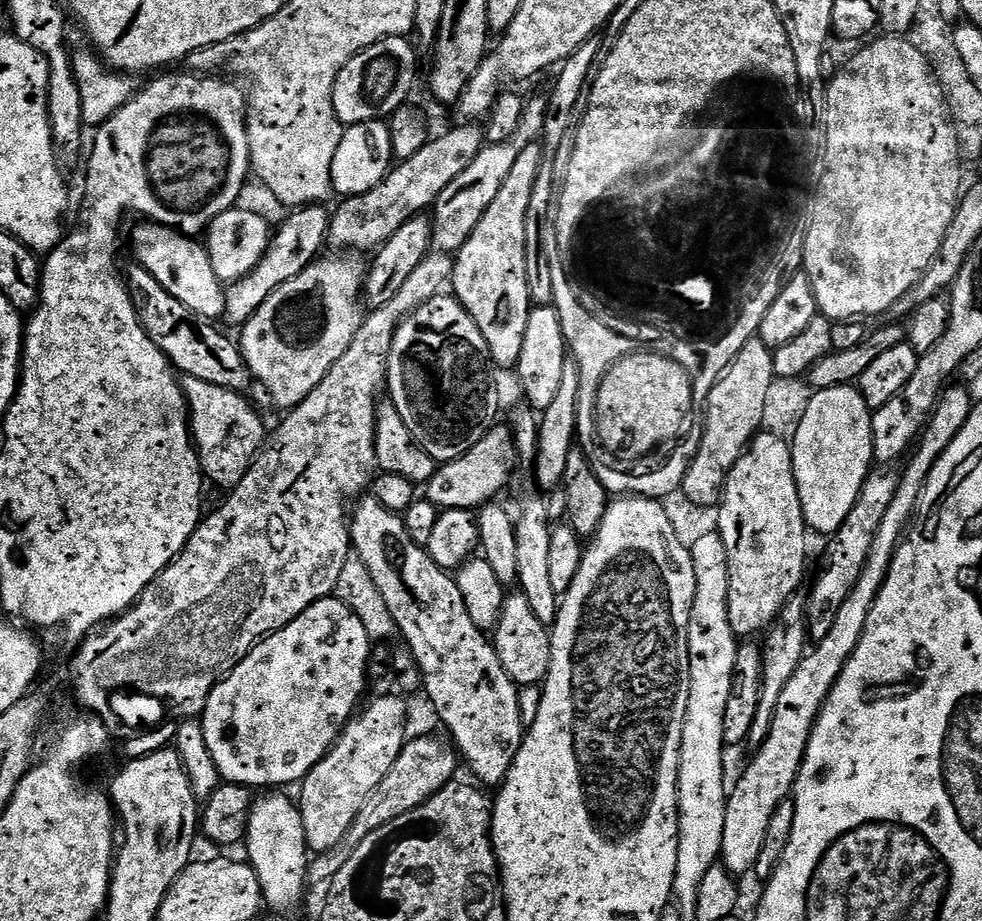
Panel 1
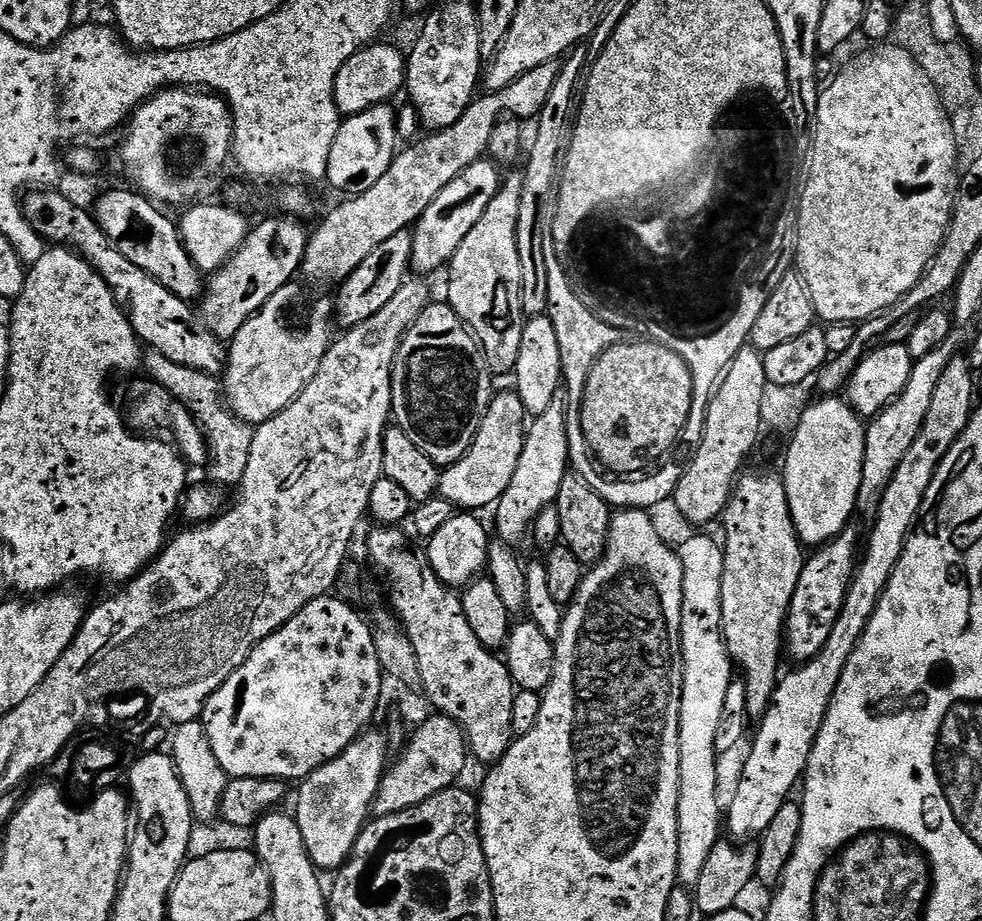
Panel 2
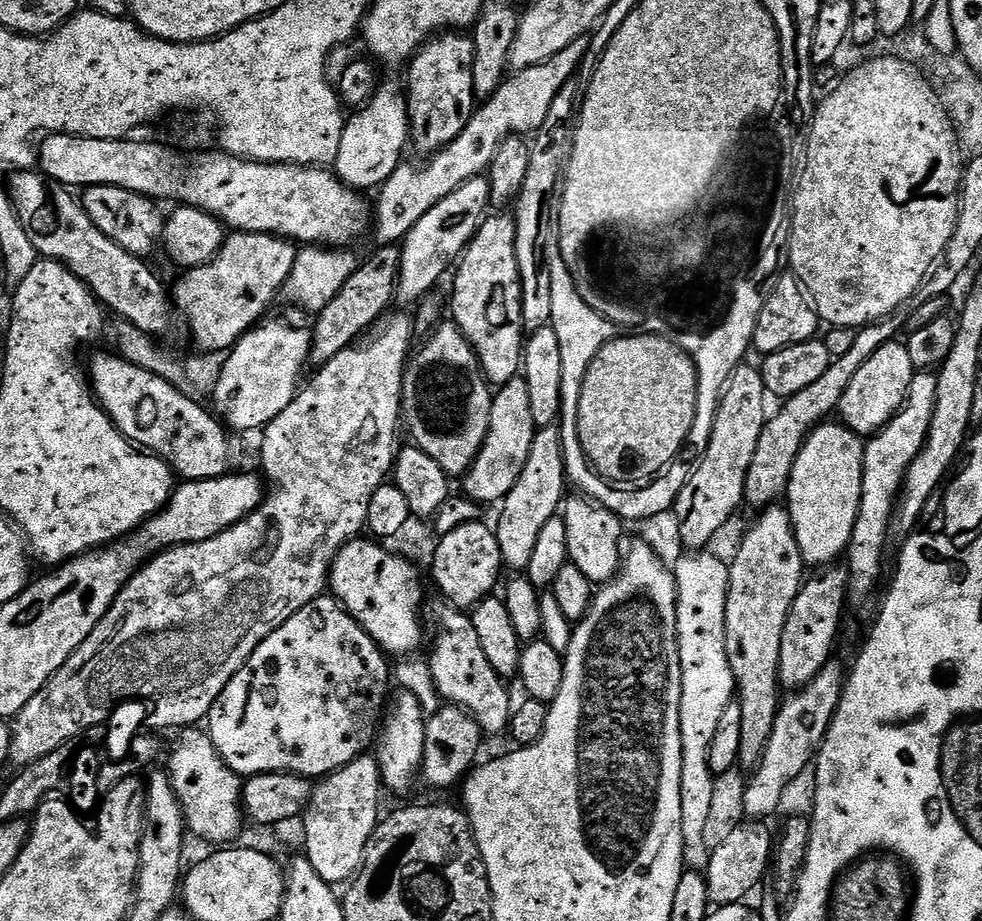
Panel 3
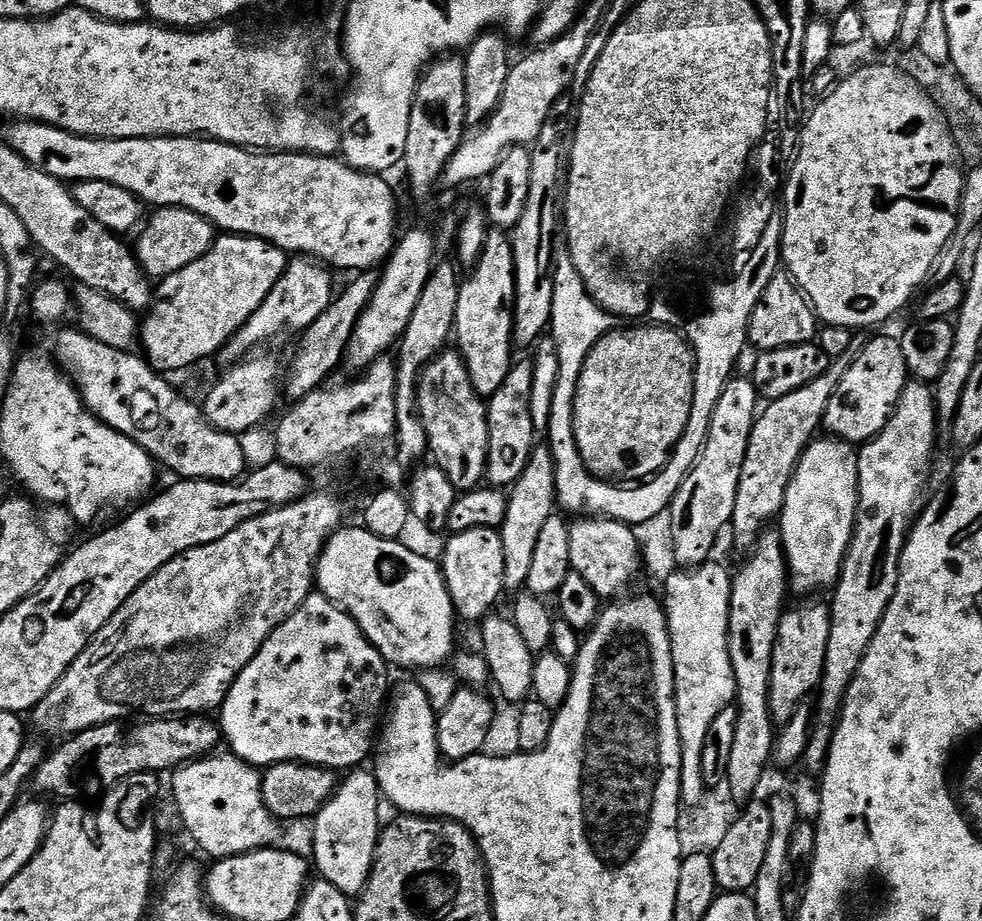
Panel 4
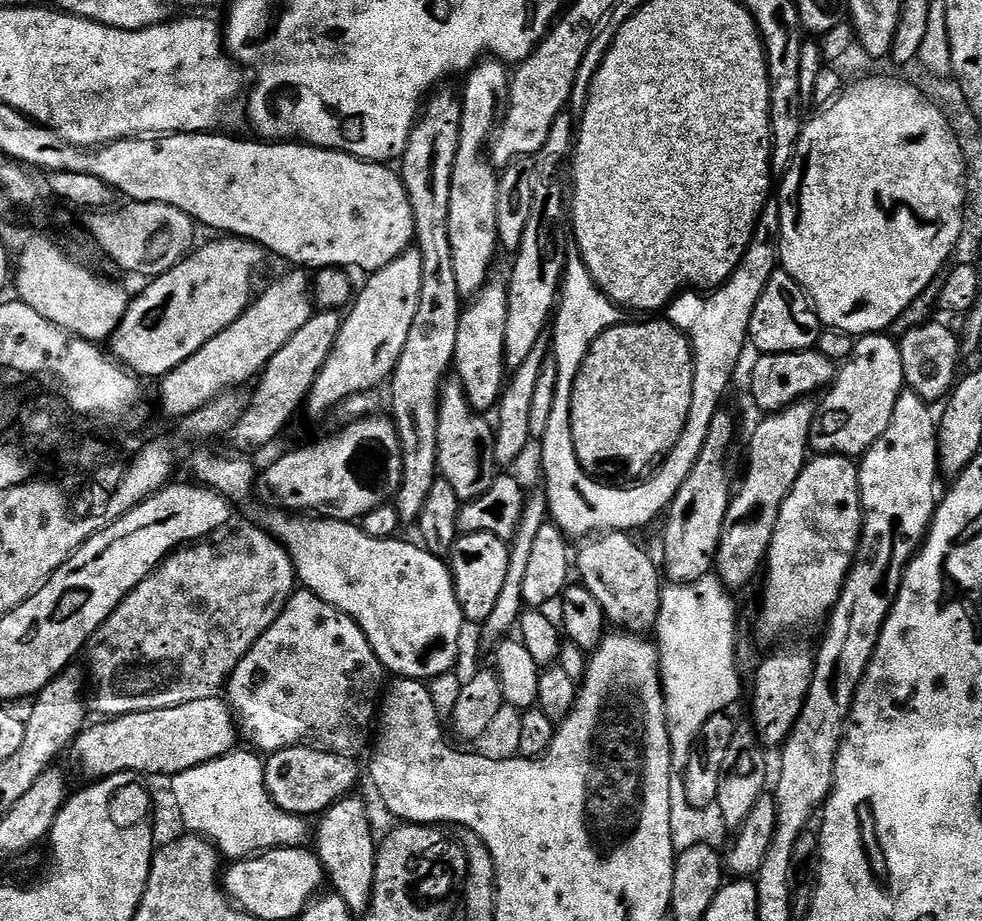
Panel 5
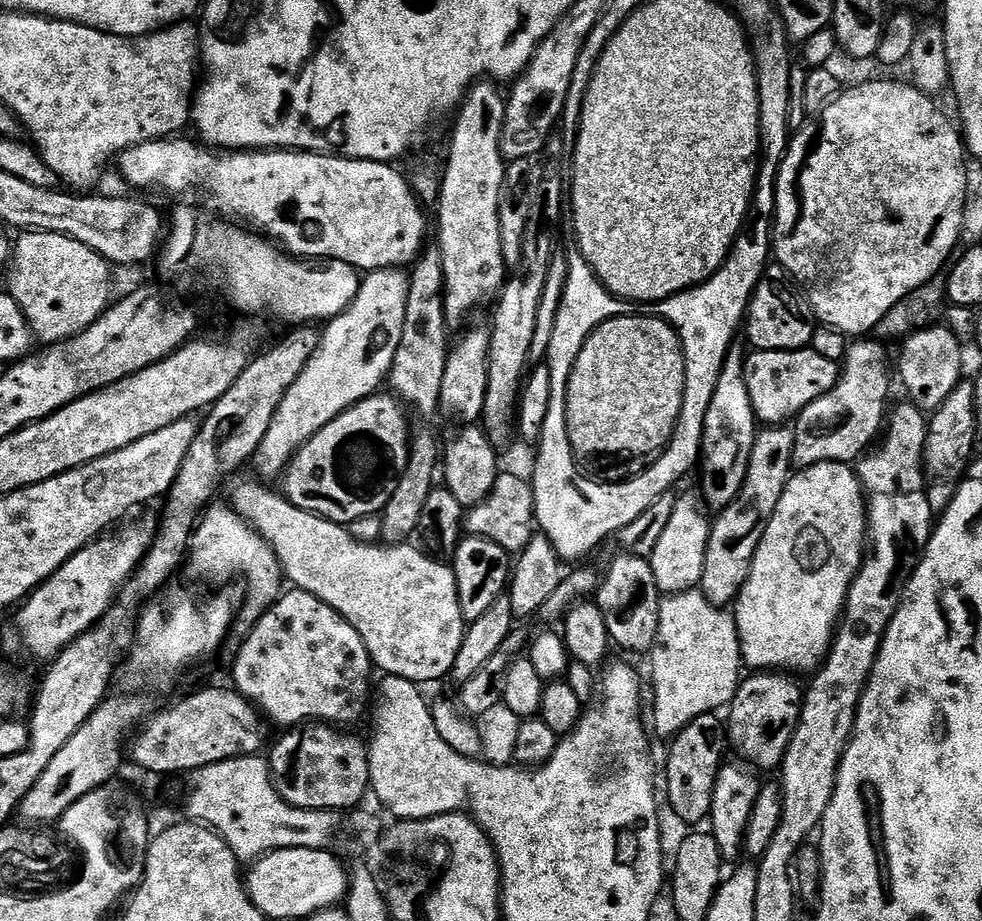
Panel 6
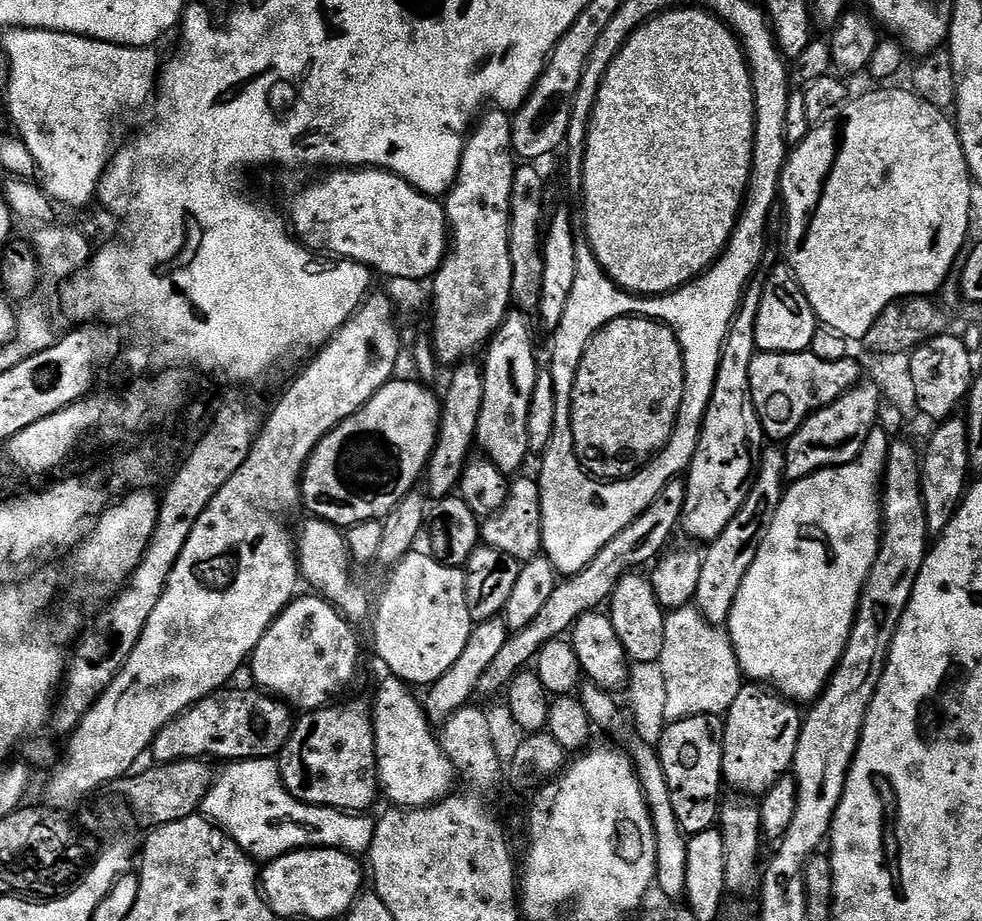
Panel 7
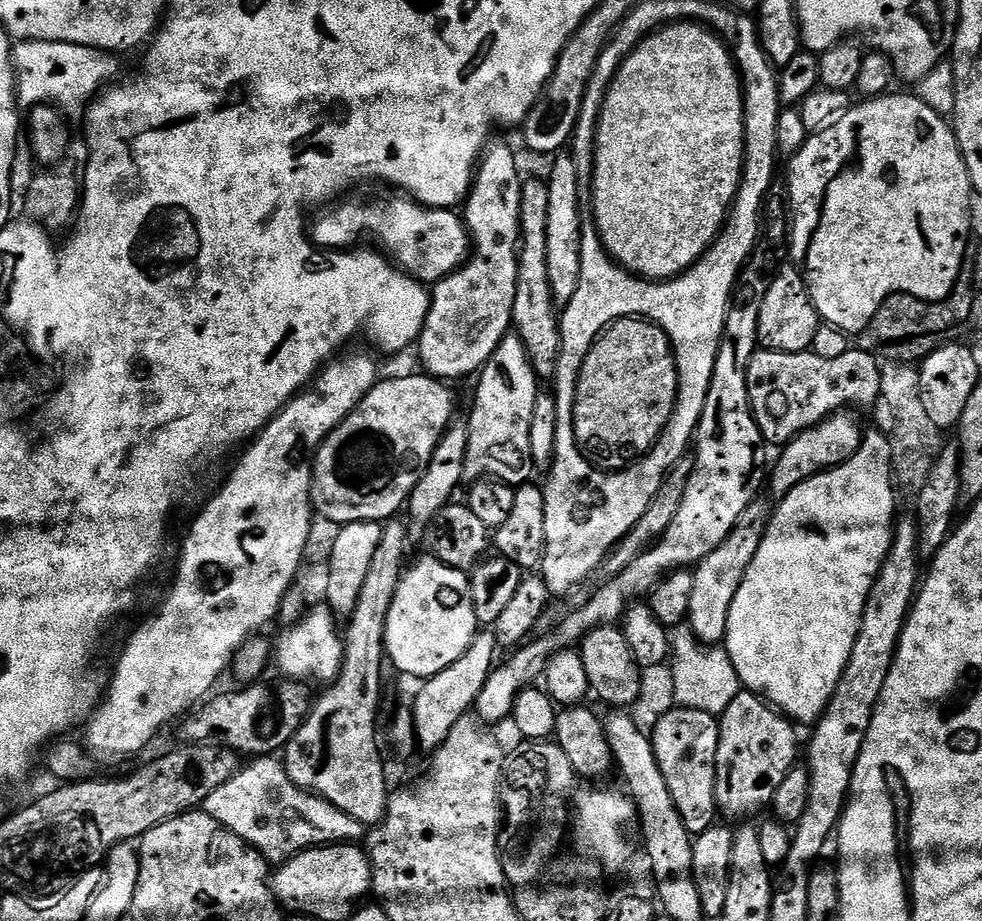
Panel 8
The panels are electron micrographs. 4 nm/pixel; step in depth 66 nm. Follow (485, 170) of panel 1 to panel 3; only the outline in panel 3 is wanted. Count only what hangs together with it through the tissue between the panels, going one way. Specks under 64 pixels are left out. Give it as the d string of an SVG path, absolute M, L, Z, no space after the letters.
M478 175L458 186L454 194L446 194L446 198L442 198L433 208L426 210L422 218L418 218L400 248L399 299L419 301L431 293L428 291L443 278L448 267L451 269L459 261L464 249L472 241L476 229L489 211L491 198L491 183L483 175Z

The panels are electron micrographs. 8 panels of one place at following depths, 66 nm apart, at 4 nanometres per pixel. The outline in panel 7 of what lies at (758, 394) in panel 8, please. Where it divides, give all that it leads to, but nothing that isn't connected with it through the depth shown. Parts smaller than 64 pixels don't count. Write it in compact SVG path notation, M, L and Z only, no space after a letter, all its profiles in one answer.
M757 351L750 362L750 394L752 404L764 427L764 435L772 442L787 442L808 416L819 408L833 404L842 394L861 383L860 368L855 359L826 362L812 351L762 352Z

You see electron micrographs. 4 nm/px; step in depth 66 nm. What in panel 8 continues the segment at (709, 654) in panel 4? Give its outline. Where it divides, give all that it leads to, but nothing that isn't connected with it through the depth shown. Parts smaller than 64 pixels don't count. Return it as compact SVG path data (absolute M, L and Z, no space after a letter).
M688 626L677 627L671 633L670 667L674 680L673 698L681 708L719 714L742 690L740 679L723 647L699 642Z

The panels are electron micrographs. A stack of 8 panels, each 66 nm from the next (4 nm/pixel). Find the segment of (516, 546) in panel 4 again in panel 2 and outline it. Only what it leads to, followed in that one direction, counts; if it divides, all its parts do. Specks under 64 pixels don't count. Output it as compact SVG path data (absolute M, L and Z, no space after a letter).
M558 393L544 414L535 417L525 431L523 452L518 460L518 470L514 470L514 478L510 478L510 486L502 494L502 498L494 505L496 524L500 527L503 543L517 546L533 529L536 518L542 510L555 503L562 479L570 470L569 434L567 433L567 397Z

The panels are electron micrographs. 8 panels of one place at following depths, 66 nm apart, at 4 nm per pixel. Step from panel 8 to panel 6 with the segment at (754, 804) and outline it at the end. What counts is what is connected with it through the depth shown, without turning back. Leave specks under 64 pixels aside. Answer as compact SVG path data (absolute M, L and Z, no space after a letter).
M760 670L748 674L740 681L736 696L730 705L732 721L727 721L726 728L730 740L736 743L743 759L753 769L776 768L784 763L784 755L792 741L794 730L800 721L800 707L804 704L803 687L795 684L793 677L776 670Z

